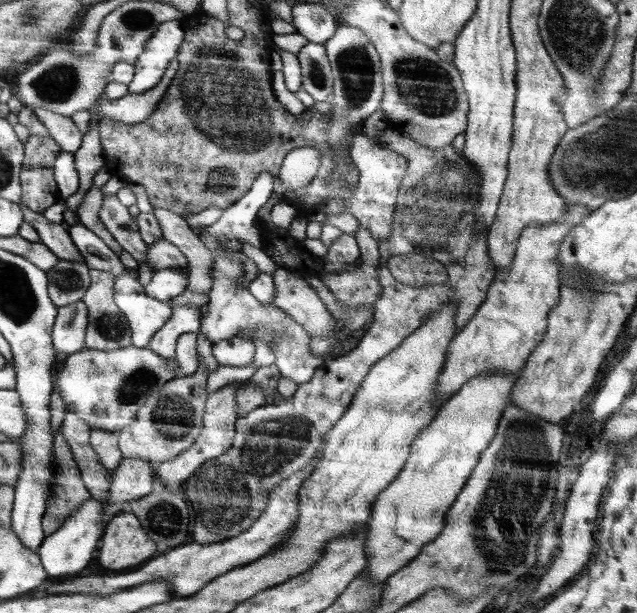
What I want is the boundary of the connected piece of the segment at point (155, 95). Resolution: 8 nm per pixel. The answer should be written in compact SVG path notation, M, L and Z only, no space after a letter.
M176 57L170 60L160 82L150 90L140 94L129 93L117 100L102 99L96 110L98 120L110 118L110 120L116 120L116 122L132 125L144 122L150 114L154 114L154 109L156 109L160 100L166 96L166 90L168 90L170 82L172 82L178 70L178 65Z

